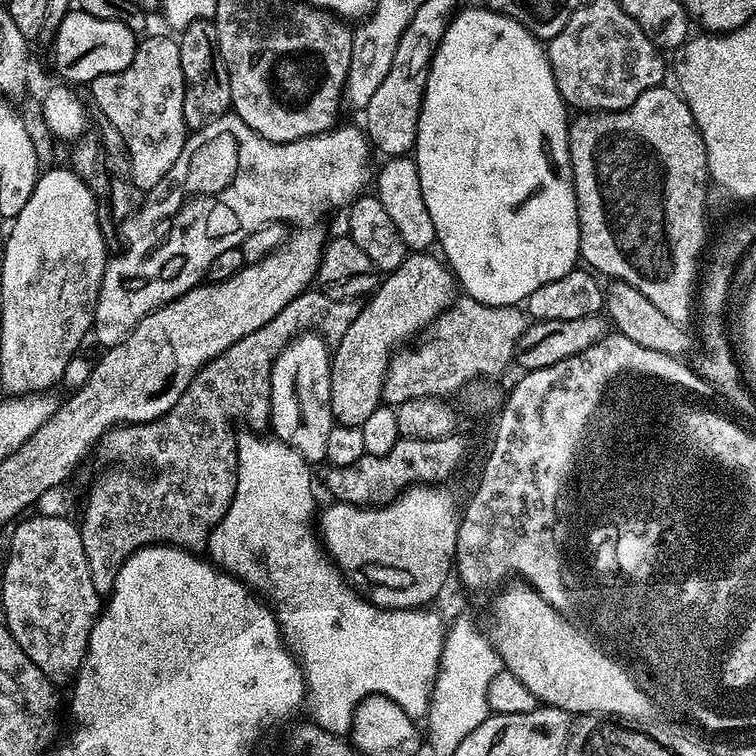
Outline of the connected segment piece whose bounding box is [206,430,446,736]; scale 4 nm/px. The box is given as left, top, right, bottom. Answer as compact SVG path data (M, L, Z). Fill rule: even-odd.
M244 430L236 436L236 493L226 510L226 514L215 521L215 527L209 534L207 551L211 559L225 572L231 572L233 576L243 580L249 588L255 590L270 605L276 614L276 620L280 624L280 632L284 636L284 642L298 657L300 666L304 670L304 683L306 685L306 708L312 711L311 719L320 728L327 732L333 732L335 736L344 736L351 733L352 716L356 713L356 707L368 696L384 696L393 700L398 707L410 718L427 717L429 697L435 686L436 673L439 670L440 655L443 653L443 644L446 631L446 620L443 620L432 610L391 610L388 608L375 608L370 601L364 599L355 588L349 586L340 569L326 555L317 533L314 531L314 513L317 511L316 500L312 497L312 472L308 461L303 460L298 453L282 441L268 434L257 434L252 430Z

